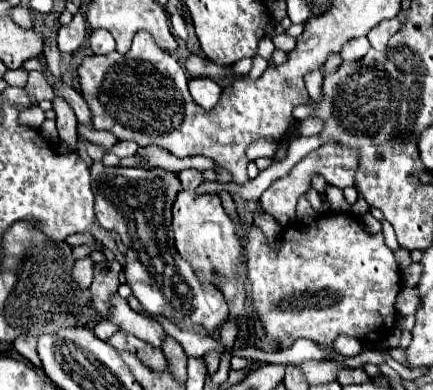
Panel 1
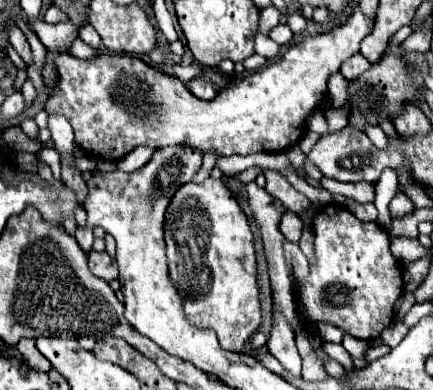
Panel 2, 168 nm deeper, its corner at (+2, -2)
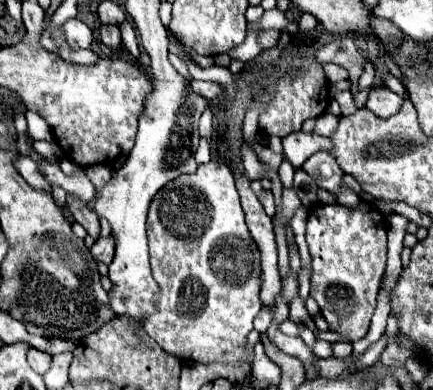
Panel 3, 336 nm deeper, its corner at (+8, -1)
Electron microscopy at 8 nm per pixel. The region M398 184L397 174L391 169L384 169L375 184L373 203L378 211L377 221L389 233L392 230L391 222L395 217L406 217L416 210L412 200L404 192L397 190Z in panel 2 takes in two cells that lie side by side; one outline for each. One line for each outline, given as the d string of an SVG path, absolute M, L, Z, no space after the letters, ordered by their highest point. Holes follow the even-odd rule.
M384 169L383 174L380 175L380 179L375 184L375 199L373 203L378 211L377 221L389 233L392 230L391 222L394 218L390 216L388 205L396 195L396 192L399 192L397 190L398 184L397 174L391 169Z
M399 191L390 201L388 210L391 217L402 218L411 215L416 210L416 206L404 192Z

